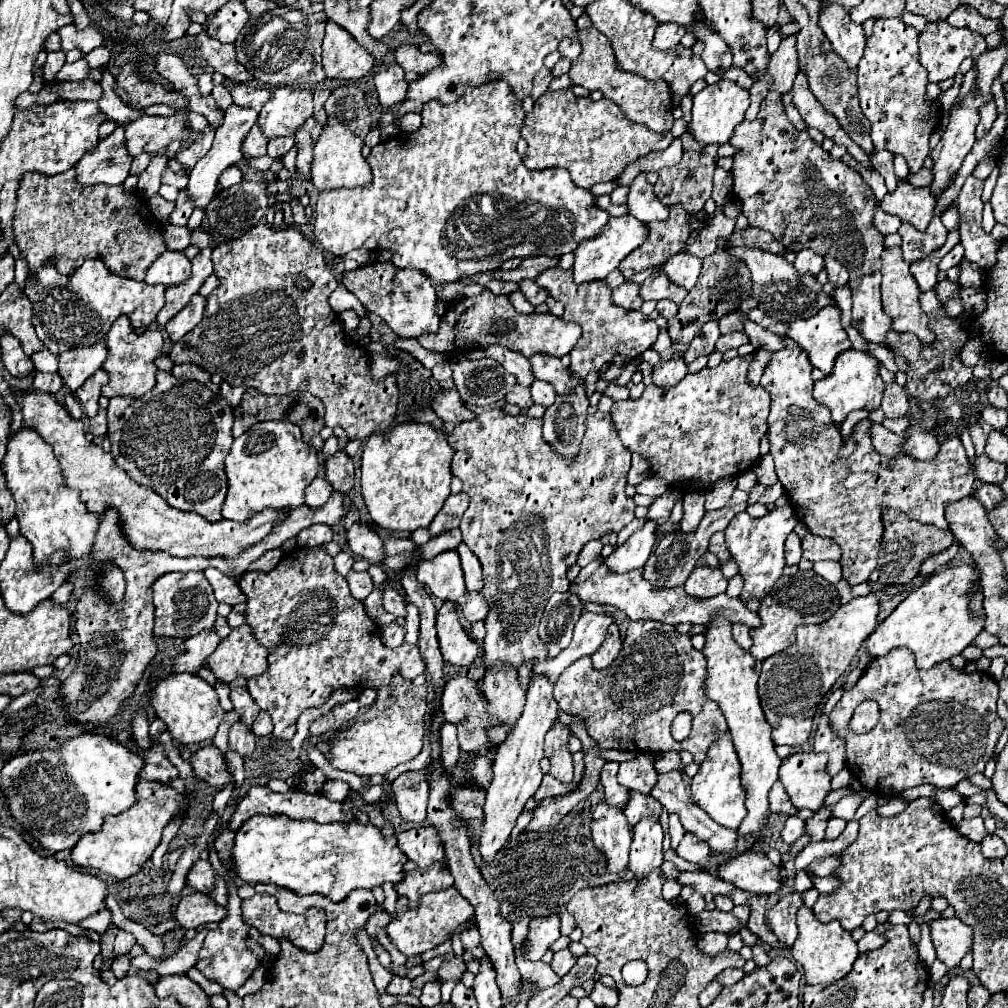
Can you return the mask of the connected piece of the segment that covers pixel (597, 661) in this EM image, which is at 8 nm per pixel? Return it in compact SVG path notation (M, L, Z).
M610 624L604 644L600 646L600 650L596 654L592 654L592 666L596 670L608 668L616 660L620 648L622 648L622 638L620 638L620 632L618 632L618 626L616 624Z

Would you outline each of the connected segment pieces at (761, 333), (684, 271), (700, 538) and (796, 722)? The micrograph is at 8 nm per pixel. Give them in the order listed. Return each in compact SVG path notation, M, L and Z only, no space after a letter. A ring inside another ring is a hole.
M736 310L736 312L741 315L741 319L744 323L744 332L748 334L750 338L750 343L742 345L738 348L738 354L741 357L755 353L758 348L764 348L764 350L778 350L782 346L782 338L764 330L762 326L756 326L754 322L750 322L746 314L741 313L741 311Z
M680 252L668 258L660 268L672 278L672 282L682 286L684 290L692 290L702 270L702 260L690 256L688 252Z
M736 490L724 508L714 510L714 512L706 512L706 516L702 518L702 522L700 522L696 532L692 532L692 534L672 532L666 538L662 538L660 544L656 546L656 550L652 552L652 556L648 558L646 566L644 566L644 578L648 578L650 582L656 582L656 586L678 586L678 584L684 584L686 578L690 576L690 572L696 568L698 558L708 550L710 536L714 532L718 532L718 530L724 530L730 524L730 518L734 518L738 512L744 512L746 506L748 506L748 492Z
M874 594L856 598L840 606L836 614L822 624L798 626L796 642L762 664L758 692L764 716L772 726L772 742L776 746L802 746L810 738L812 716L822 704L826 692L848 670L862 642L874 632L878 608Z

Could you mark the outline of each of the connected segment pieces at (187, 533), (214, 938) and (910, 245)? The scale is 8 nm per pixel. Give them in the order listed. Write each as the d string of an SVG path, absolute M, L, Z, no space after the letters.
M16 392L16 398L24 414L24 426L38 430L44 442L54 448L54 454L64 470L66 484L70 488L80 490L80 498L88 506L88 512L98 514L102 520L104 512L114 508L118 512L118 520L126 540L136 550L164 550L178 558L190 558L190 556L236 558L246 548L262 542L268 534L272 534L274 526L284 522L290 514L288 508L280 508L280 510L266 508L246 522L232 522L232 520L208 522L206 518L194 512L176 510L160 494L134 482L122 468L118 468L114 456L104 452L100 444L90 442L86 438L82 420L74 420L68 414L68 410L54 400L54 396L42 392L28 392L28 394Z
M234 882L228 884L228 896L230 896L228 916L218 924L216 930L208 932L208 936L204 940L204 946L200 950L200 958L198 958L196 968L206 978L218 982L222 988L228 988L228 990L236 992L252 976L252 972L258 968L260 958L246 944L248 926L244 926L244 920L240 918L240 902L242 902L242 898L238 896L238 886Z
M938 216L930 220L924 232L916 230L910 224L902 224L898 234L902 236L902 252L906 262L916 262L920 258L926 258L946 242L946 228Z

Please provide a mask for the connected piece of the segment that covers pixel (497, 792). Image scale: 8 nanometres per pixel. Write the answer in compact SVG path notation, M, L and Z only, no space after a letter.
M534 678L526 692L526 706L522 710L522 716L518 718L508 738L496 750L494 780L492 786L488 786L486 790L488 794L484 804L484 826L478 842L478 852L486 864L492 864L494 856L504 848L504 842L508 840L526 800L538 790L542 782L544 774L540 770L540 760L544 758L544 734L550 730L552 722L556 720L558 720L558 704L552 696L552 684L548 684L546 678Z

